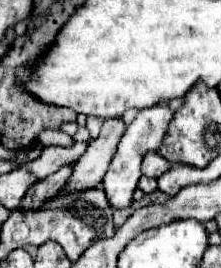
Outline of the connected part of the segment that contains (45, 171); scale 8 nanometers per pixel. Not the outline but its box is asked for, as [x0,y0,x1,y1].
[22,143,88,179]

